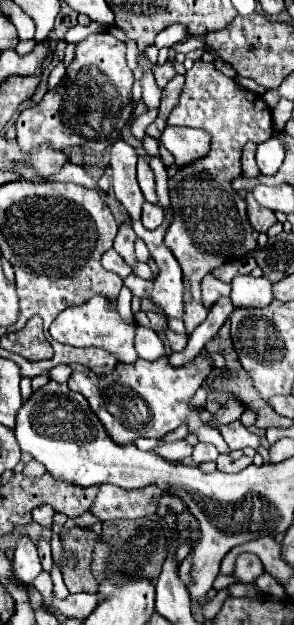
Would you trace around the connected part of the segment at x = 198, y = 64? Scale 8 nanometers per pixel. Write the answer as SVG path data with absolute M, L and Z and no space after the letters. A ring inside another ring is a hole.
M195 60L185 76L179 106L167 120L169 126L203 128L213 136L211 152L205 158L179 168L177 174L169 178L175 220L165 234L165 246L175 254L183 268L183 322L187 334L207 318L207 310L201 304L201 278L227 260L237 260L257 248L257 238L247 218L247 204L231 186L231 180L241 176L241 150L245 142L253 140L259 144L273 134L271 112L267 104L261 104L257 98L261 96L237 86L233 78L217 72L211 62ZM257 106L263 106L263 110L257 110Z

